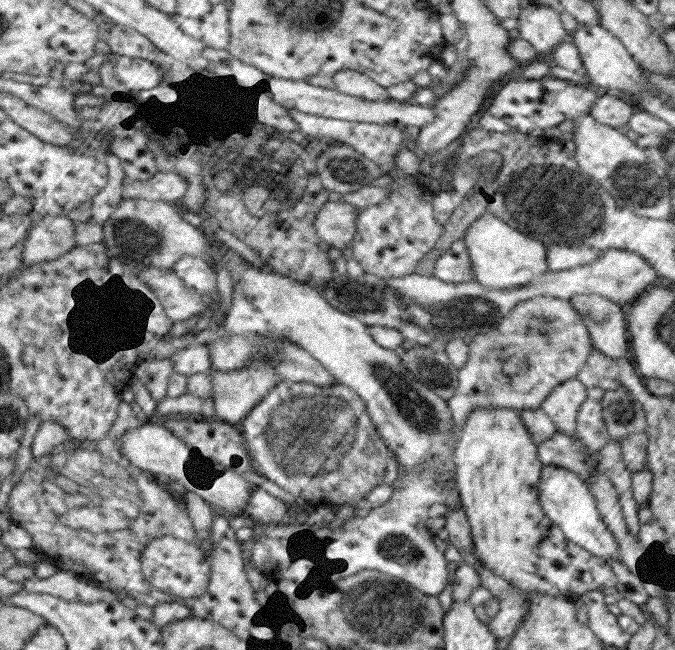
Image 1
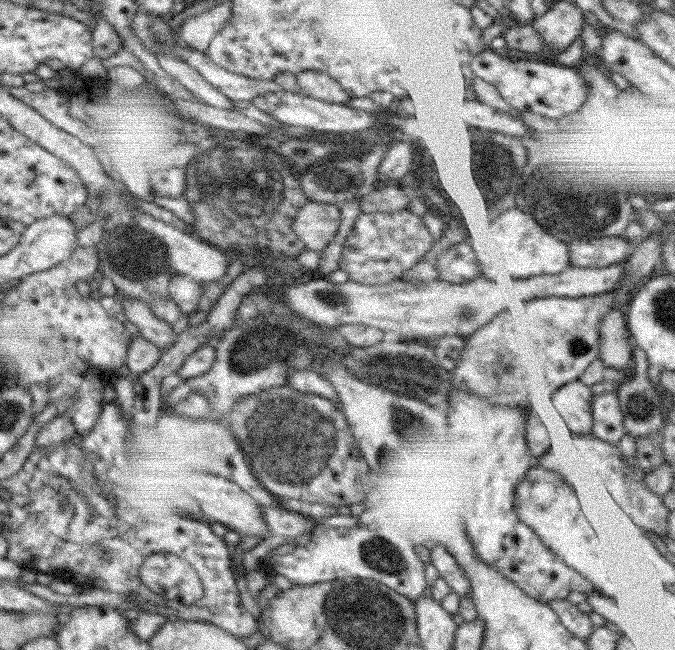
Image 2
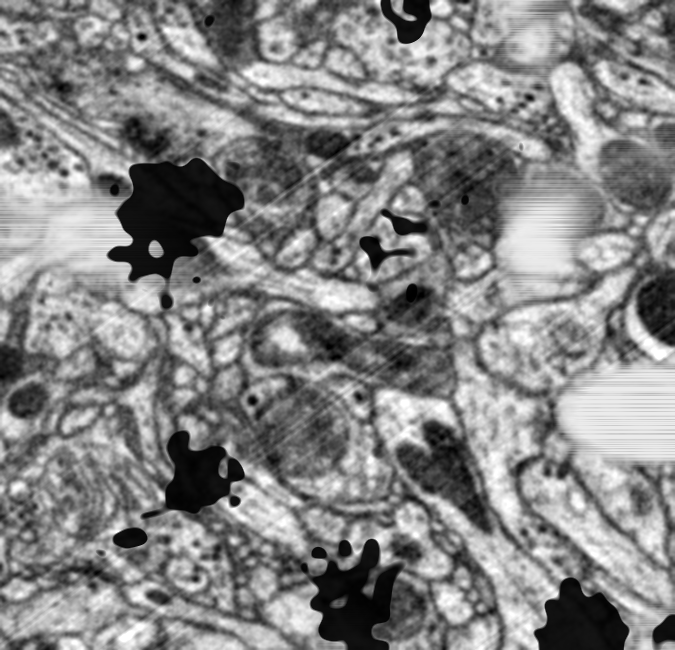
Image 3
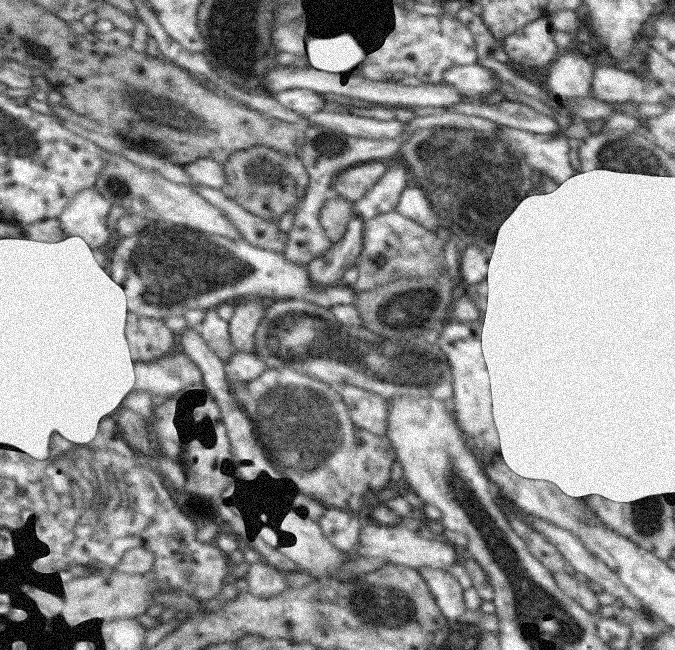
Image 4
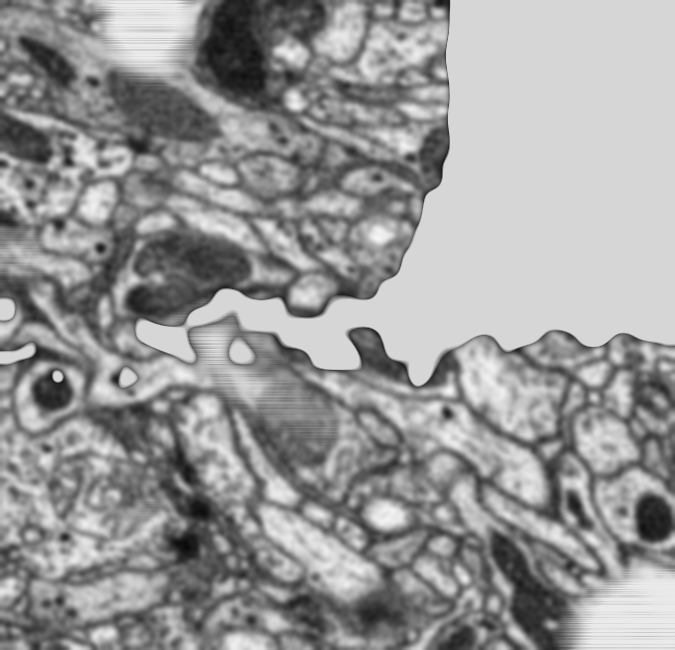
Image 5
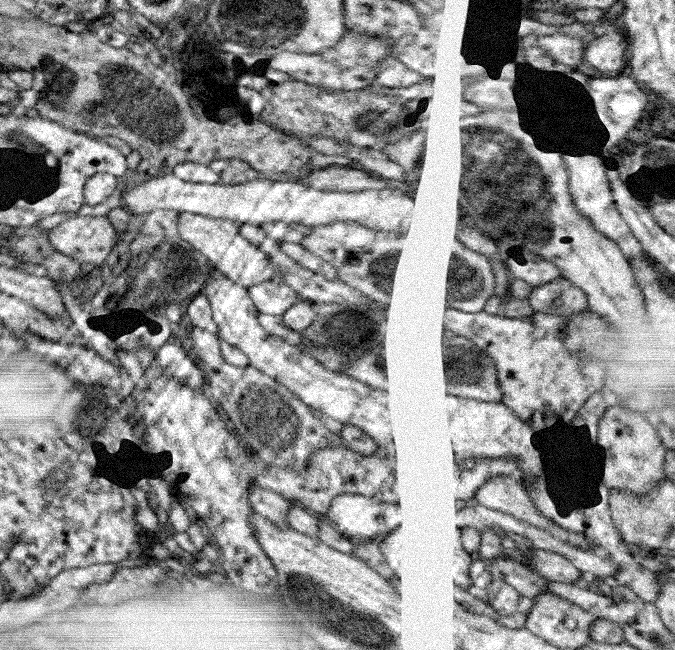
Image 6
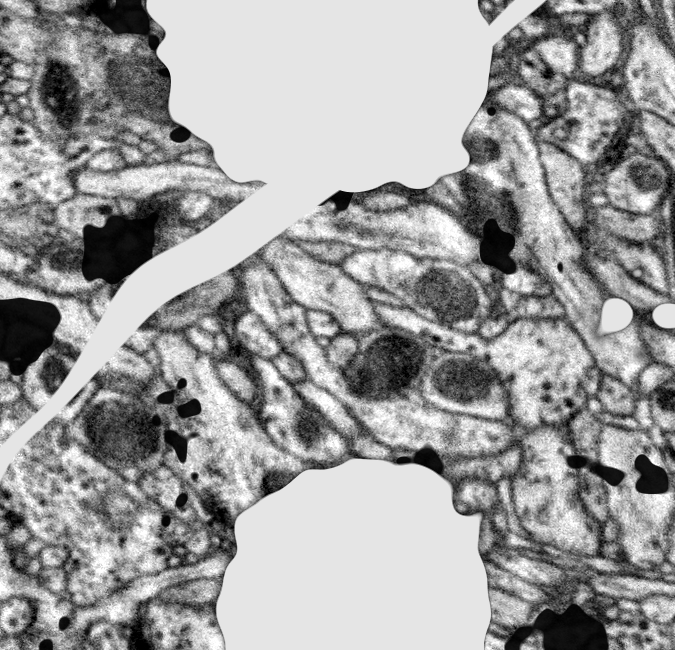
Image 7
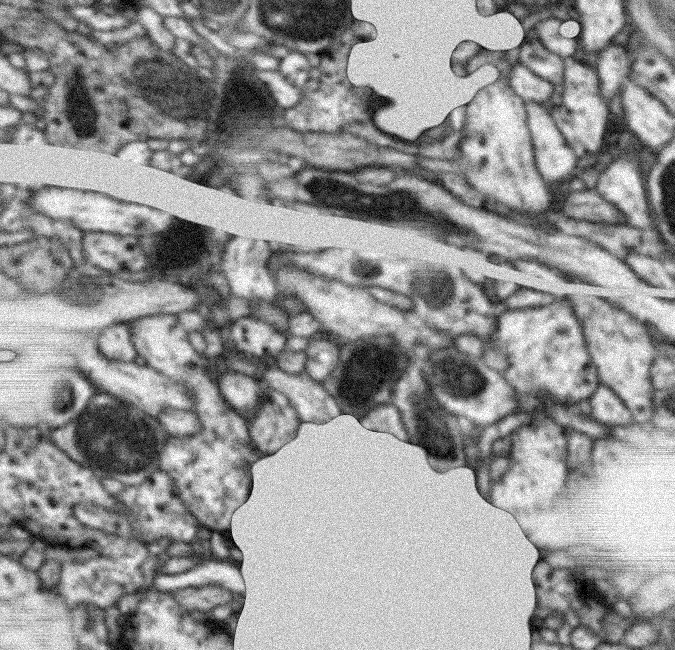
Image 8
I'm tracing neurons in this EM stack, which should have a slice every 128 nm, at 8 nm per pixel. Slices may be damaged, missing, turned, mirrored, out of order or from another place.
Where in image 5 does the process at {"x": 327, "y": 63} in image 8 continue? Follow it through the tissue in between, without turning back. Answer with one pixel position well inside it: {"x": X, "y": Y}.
{"x": 332, "y": 111}

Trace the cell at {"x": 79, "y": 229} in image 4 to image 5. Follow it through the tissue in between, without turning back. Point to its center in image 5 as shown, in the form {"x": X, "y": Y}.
{"x": 95, "y": 207}

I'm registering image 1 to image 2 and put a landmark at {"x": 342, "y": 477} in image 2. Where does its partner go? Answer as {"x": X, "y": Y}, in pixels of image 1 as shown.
{"x": 359, "y": 470}

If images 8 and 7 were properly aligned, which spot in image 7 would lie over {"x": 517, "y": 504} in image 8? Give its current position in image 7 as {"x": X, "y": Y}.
{"x": 530, "y": 505}

